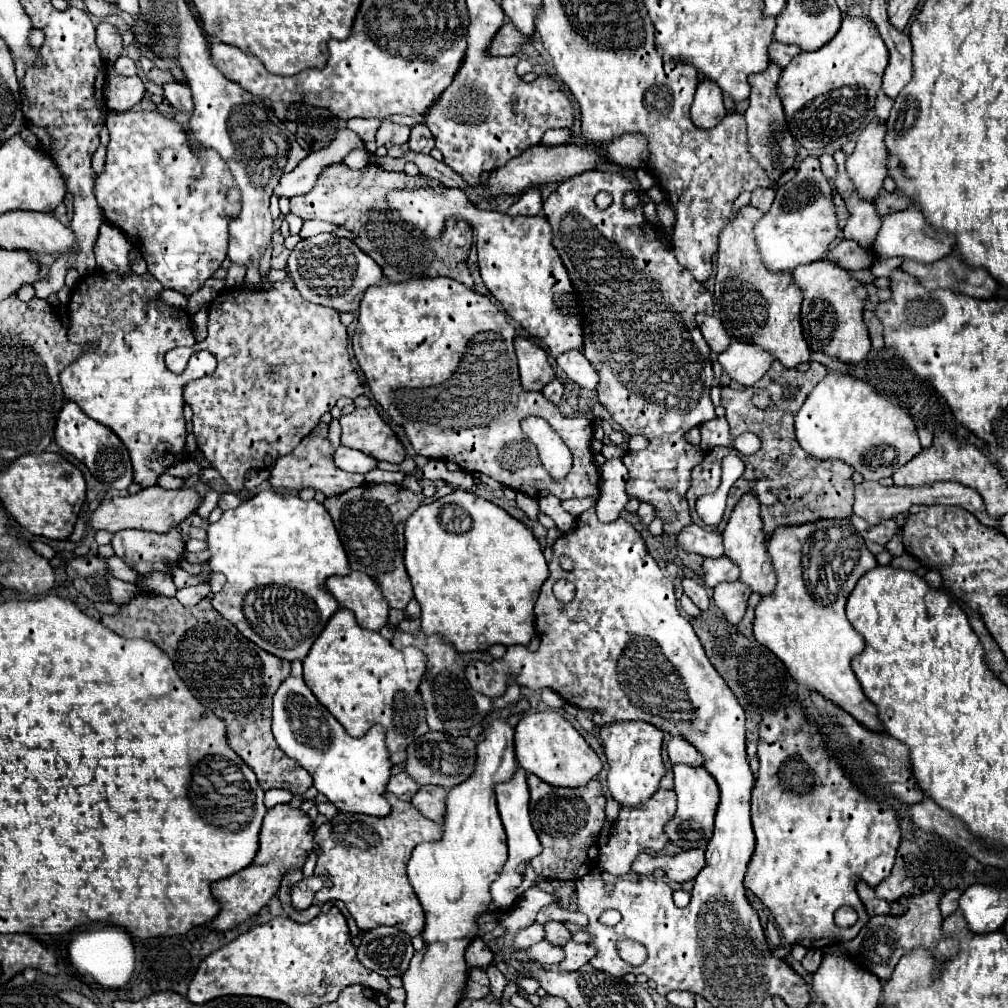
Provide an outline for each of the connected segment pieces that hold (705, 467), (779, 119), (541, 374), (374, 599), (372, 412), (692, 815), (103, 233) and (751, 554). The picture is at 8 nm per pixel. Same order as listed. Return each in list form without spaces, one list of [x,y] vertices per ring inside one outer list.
[[[713,447],[705,453],[703,461],[691,471],[691,487],[687,491],[687,503],[689,503],[689,511],[691,511],[691,519],[693,523],[697,523],[699,527],[703,529],[711,529],[707,527],[701,517],[697,515],[695,511],[695,499],[709,493],[709,491],[715,491],[719,487],[719,481],[721,481],[721,459],[729,453],[737,453],[733,447]]]
[[[771,63],[763,73],[749,77],[751,83],[751,97],[749,97],[749,109],[745,111],[747,119],[747,149],[751,157],[759,163],[759,167],[767,173],[767,177],[773,181],[773,187],[777,187],[779,179],[793,169],[797,151],[795,151],[795,139],[789,133],[785,111],[781,107],[781,99],[777,95],[777,81],[781,77],[781,67],[777,63]]]
[[[525,337],[515,339],[515,353],[519,363],[521,387],[525,391],[541,391],[555,379],[555,373],[547,361],[547,353]]]
[[[351,571],[343,577],[329,577],[325,587],[341,607],[355,613],[361,627],[379,631],[383,625],[387,625],[389,605],[385,605],[377,583],[369,575]]]
[[[373,405],[365,409],[353,409],[349,415],[339,417],[341,445],[359,449],[377,461],[401,463],[405,449],[391,431],[391,427],[379,417]]]
[[[675,765],[675,793],[677,793],[677,811],[673,819],[665,825],[665,835],[669,841],[681,849],[705,849],[713,833],[713,817],[717,809],[717,783],[703,769],[691,769],[689,765]]]
[[[107,221],[99,227],[99,239],[95,243],[95,259],[97,259],[97,267],[111,273],[119,273],[119,275],[129,275],[131,273],[131,263],[129,263],[129,253],[131,243],[125,235],[121,235],[121,231],[113,229],[113,225],[109,225]]]
[[[747,493],[733,509],[731,519],[723,531],[723,547],[725,547],[725,557],[729,557],[735,565],[739,565],[741,569],[739,581],[743,585],[747,585],[753,593],[759,593],[761,597],[773,593],[775,573],[767,555],[767,539],[761,533],[761,517],[757,509],[757,497],[753,497],[753,493]]]

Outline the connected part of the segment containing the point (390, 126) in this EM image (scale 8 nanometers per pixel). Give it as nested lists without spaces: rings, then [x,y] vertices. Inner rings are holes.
[[[381,123],[379,131],[377,131],[377,145],[385,145],[385,143],[395,143],[395,145],[403,145],[409,141],[409,127],[405,125],[397,125],[397,123]]]

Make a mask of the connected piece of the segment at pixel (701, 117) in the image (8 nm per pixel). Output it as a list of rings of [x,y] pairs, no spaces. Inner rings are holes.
[[[703,81],[697,87],[693,105],[691,105],[691,119],[697,127],[701,129],[711,129],[715,127],[723,117],[725,117],[725,107],[723,107],[723,95],[717,85],[711,81]]]

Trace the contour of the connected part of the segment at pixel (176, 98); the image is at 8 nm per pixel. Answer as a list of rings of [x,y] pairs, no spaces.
[[[169,83],[169,85],[163,85],[163,91],[165,91],[165,99],[169,101],[171,107],[175,107],[177,111],[181,113],[187,113],[193,109],[193,101],[189,97],[189,87],[185,83]]]

